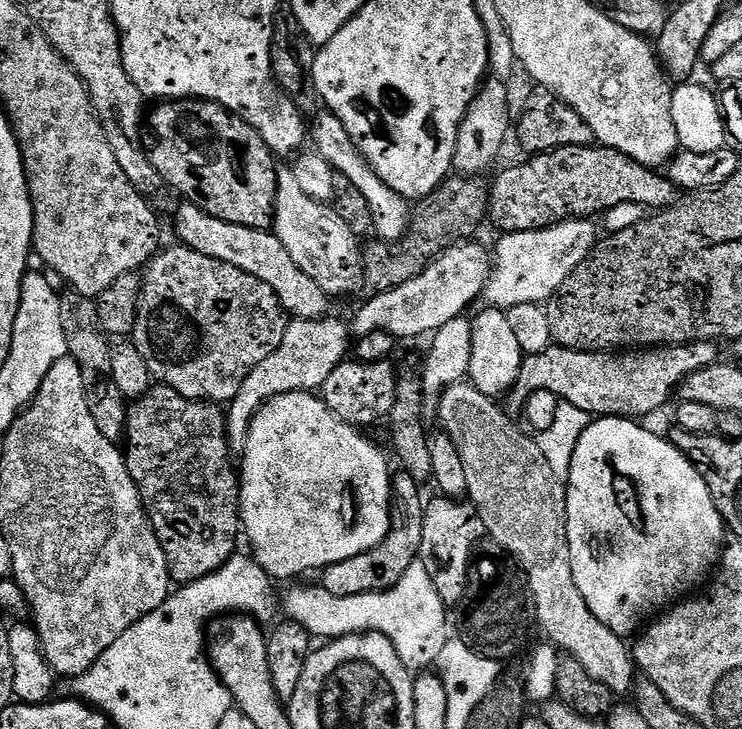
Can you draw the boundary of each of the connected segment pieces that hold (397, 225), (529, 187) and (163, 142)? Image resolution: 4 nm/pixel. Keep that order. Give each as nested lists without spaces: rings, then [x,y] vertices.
[[[321,109],[311,123],[310,140],[316,146],[315,153],[324,158],[333,167],[335,173],[346,176],[368,201],[373,216],[373,233],[378,234],[377,237],[381,241],[398,242],[411,224],[411,205],[403,196],[391,190],[378,178],[374,169],[368,165],[367,160],[358,150],[356,143],[350,138],[349,131],[346,130],[341,120],[328,109]]]
[[[587,144],[587,145],[576,145],[574,147],[560,147],[555,148],[554,151],[541,152],[529,157],[525,163],[520,164],[516,167],[501,169],[498,172],[498,176],[494,184],[489,187],[489,201],[488,201],[488,218],[489,221],[500,228],[503,233],[511,232],[522,232],[522,231],[536,231],[538,229],[548,228],[555,225],[557,222],[562,220],[574,220],[574,219],[589,219],[594,218],[600,215],[603,215],[605,212],[612,211],[618,207],[629,206],[628,204],[634,204],[636,206],[644,206],[654,212],[664,211],[667,208],[672,208],[674,205],[680,203],[684,194],[683,191],[669,180],[667,175],[663,173],[656,173],[659,171],[650,169],[647,165],[640,164],[634,159],[630,159],[628,155],[622,154],[620,151],[615,151],[613,148],[606,148],[596,144]]]
[[[169,100],[155,107],[146,116],[147,154],[165,185],[222,222],[269,231],[276,219],[278,160],[258,130],[212,100]]]

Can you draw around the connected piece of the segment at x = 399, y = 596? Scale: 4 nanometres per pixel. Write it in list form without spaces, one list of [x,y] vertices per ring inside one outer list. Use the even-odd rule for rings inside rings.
[[[417,559],[390,591],[341,598],[318,584],[304,588],[299,602],[291,606],[287,617],[307,629],[313,637],[322,636],[324,640],[352,636],[354,633],[382,633],[390,638],[409,671],[424,672],[435,665],[450,639],[446,612],[447,605],[442,602],[425,564]]]

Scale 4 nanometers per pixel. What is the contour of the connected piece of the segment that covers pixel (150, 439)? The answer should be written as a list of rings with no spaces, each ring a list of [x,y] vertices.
[[[152,386],[148,392],[139,399],[131,401],[128,410],[128,424],[124,428],[126,437],[126,459],[128,461],[128,473],[140,492],[140,501],[144,504],[144,511],[148,514],[148,520],[152,523],[154,534],[166,554],[169,577],[177,585],[183,586],[194,582],[198,578],[206,578],[206,574],[214,574],[232,556],[237,555],[236,539],[241,539],[242,525],[240,523],[240,477],[237,469],[232,469],[232,452],[230,441],[226,434],[226,427],[221,423],[220,416],[225,411],[219,403],[205,402],[203,400],[188,400],[180,392],[167,386]]]

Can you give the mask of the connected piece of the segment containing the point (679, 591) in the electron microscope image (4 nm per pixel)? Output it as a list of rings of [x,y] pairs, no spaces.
[[[601,416],[593,419],[589,428],[578,438],[566,481],[568,490],[566,534],[570,542],[570,570],[574,570],[574,583],[578,586],[578,594],[585,599],[590,613],[594,614],[595,618],[598,618],[598,621],[614,634],[623,638],[629,638],[632,635],[635,637],[657,614],[663,613],[681,598],[695,593],[713,575],[714,569],[719,565],[720,554],[726,547],[726,539],[724,540],[726,525],[716,509],[716,503],[702,474],[698,474],[698,470],[689,462],[688,457],[683,456],[673,446],[671,439],[664,437],[663,440],[662,437],[655,436],[650,429],[643,428],[640,424],[643,423],[622,416]]]

